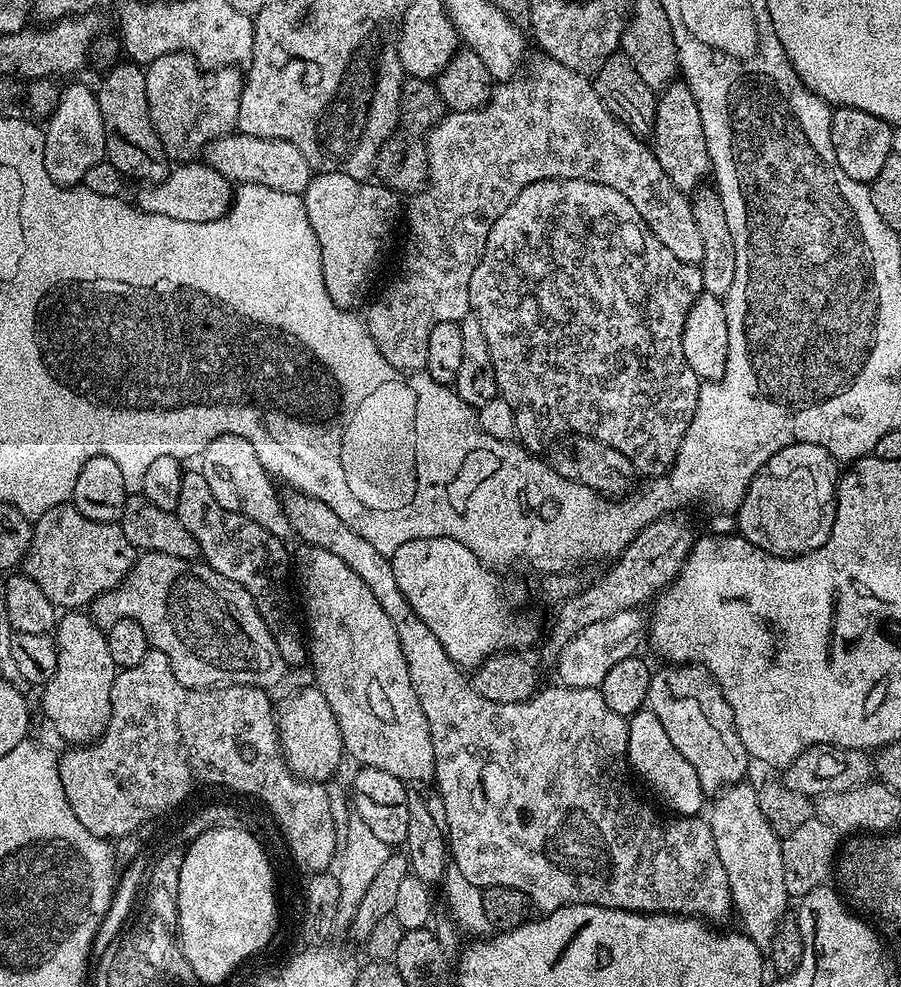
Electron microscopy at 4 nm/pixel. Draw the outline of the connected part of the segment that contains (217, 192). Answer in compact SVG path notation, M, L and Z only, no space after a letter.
M180 162L169 171L165 180L143 185L139 190L134 204L141 212L178 218L178 222L212 222L222 218L232 207L234 184L206 163Z

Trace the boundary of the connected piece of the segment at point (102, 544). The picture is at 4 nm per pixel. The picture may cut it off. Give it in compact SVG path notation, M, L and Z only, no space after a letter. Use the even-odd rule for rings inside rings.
M65 502L48 508L46 514L35 517L32 525L30 550L24 555L23 575L28 576L44 593L57 610L80 610L91 605L103 592L116 588L128 576L138 559L138 549L122 534L119 523L103 524L83 516L75 504Z

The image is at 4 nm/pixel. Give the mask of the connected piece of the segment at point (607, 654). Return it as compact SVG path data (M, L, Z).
M629 610L619 612L610 618L602 618L602 622L593 622L586 626L566 646L562 646L559 652L555 653L556 672L560 675L559 683L566 688L594 688L599 689L602 678L610 672L617 662L622 658L630 658L637 655L646 640L646 616L640 610Z

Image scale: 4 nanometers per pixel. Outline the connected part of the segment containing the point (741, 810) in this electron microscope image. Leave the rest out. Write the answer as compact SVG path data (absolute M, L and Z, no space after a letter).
M748 782L731 784L713 799L716 800L713 804L711 801L710 823L718 858L722 862L722 870L726 870L726 878L730 882L734 916L740 919L739 927L744 935L750 938L750 942L754 942L754 946L758 946L761 950L768 950L772 947L778 926L789 915L790 897L786 890L786 874L782 874L781 837L772 829L770 822L766 822L766 814L762 814L758 806L756 793L757 789L751 788Z

